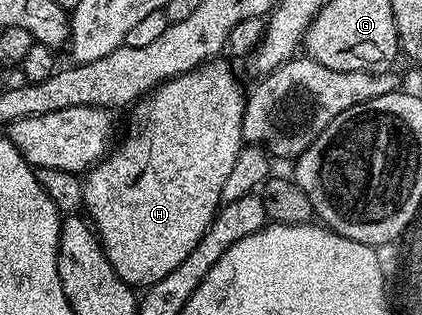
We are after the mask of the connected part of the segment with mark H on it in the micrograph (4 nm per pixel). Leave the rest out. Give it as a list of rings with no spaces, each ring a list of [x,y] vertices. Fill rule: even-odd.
[[[211,60],[205,66],[151,90],[133,107],[134,115],[130,118],[126,139],[122,143],[119,141],[85,175],[82,187],[85,213],[116,276],[129,286],[145,288],[164,280],[168,272],[176,272],[176,268],[184,264],[188,252],[200,244],[214,215],[223,205],[224,183],[244,145],[242,117],[248,94],[234,79],[233,68],[222,61]]]

